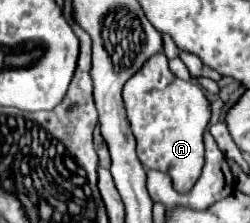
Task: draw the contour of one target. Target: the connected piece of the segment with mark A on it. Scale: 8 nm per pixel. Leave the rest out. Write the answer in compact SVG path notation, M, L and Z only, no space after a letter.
M164 54L150 58L146 66L122 90L126 112L136 136L136 152L144 168L164 172L172 178L176 192L188 192L204 166L204 144L202 136L210 122L210 102L204 96L202 88L192 80L176 78Z

